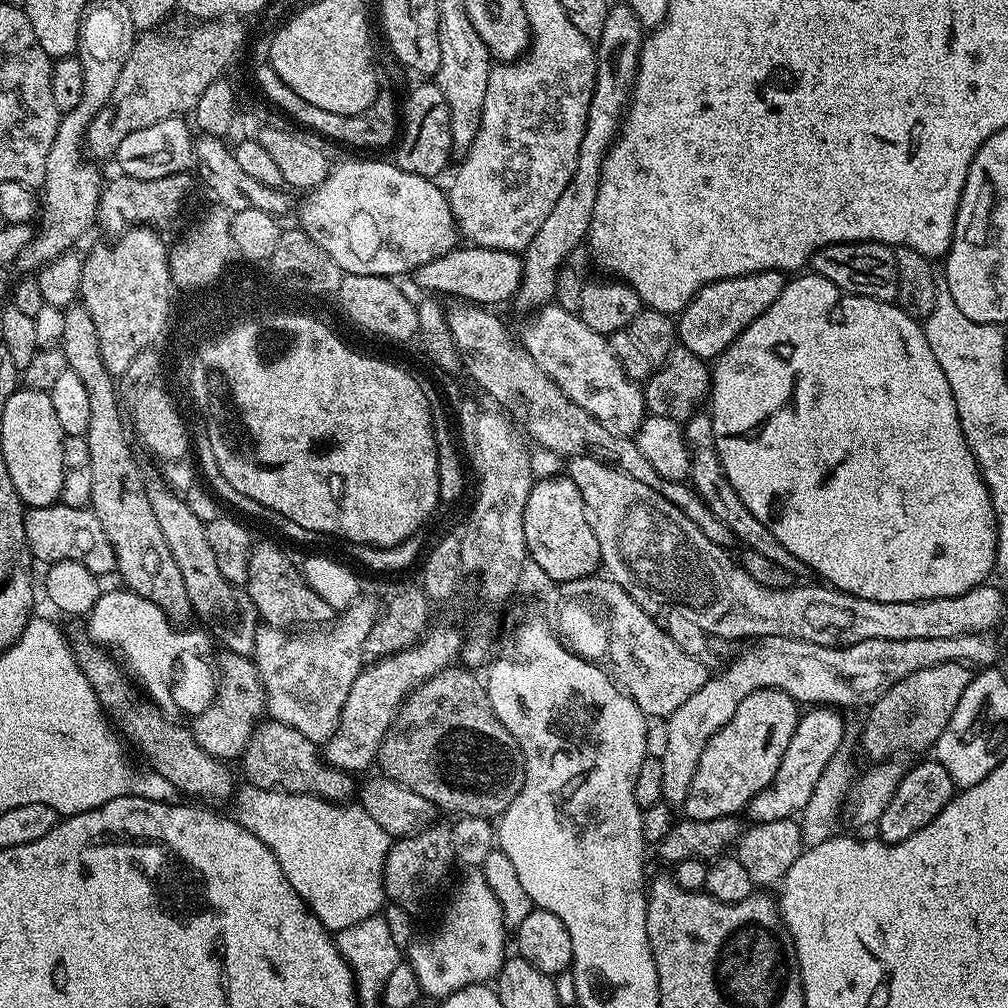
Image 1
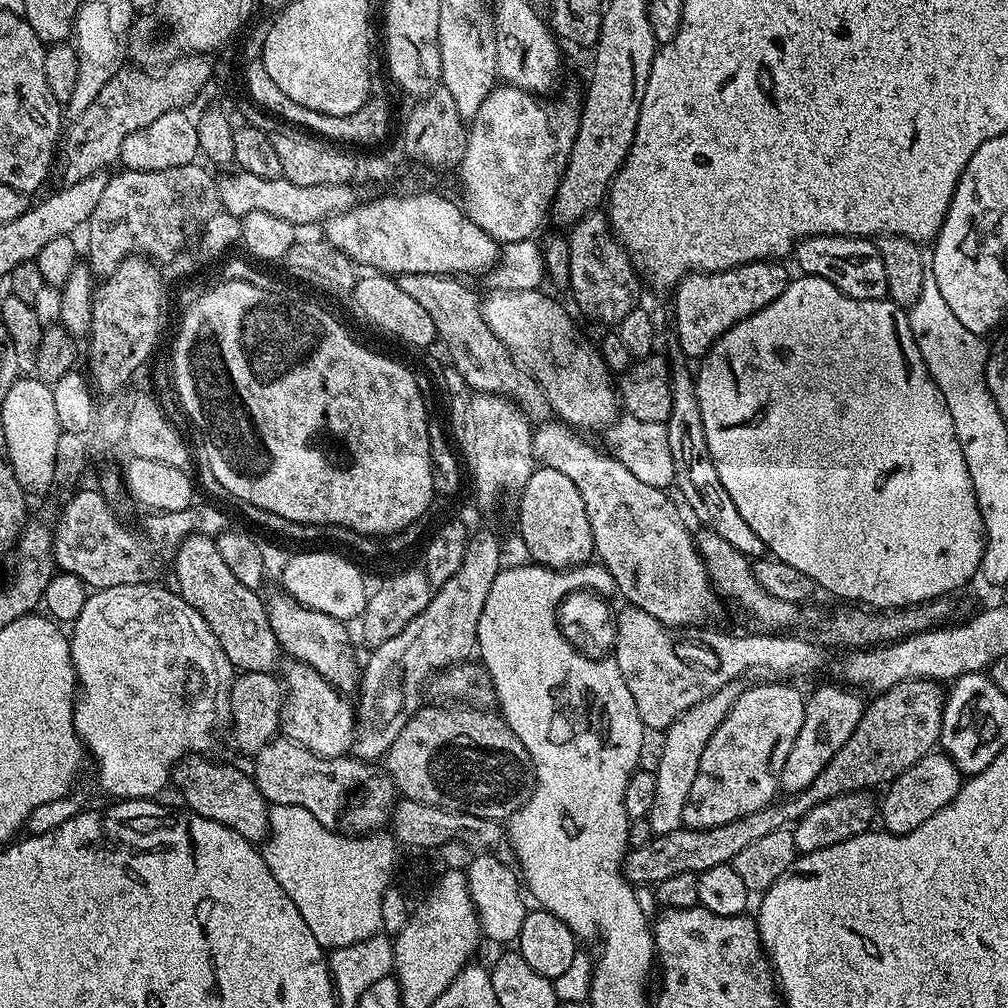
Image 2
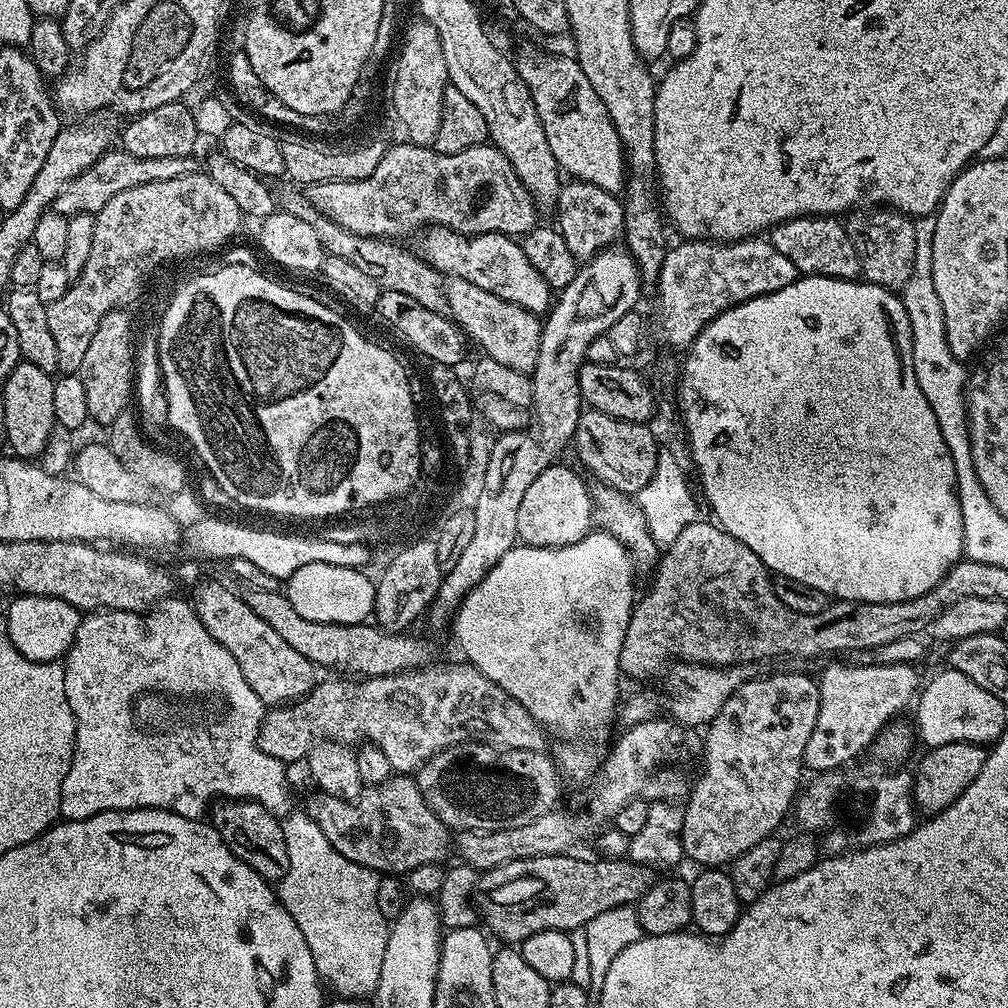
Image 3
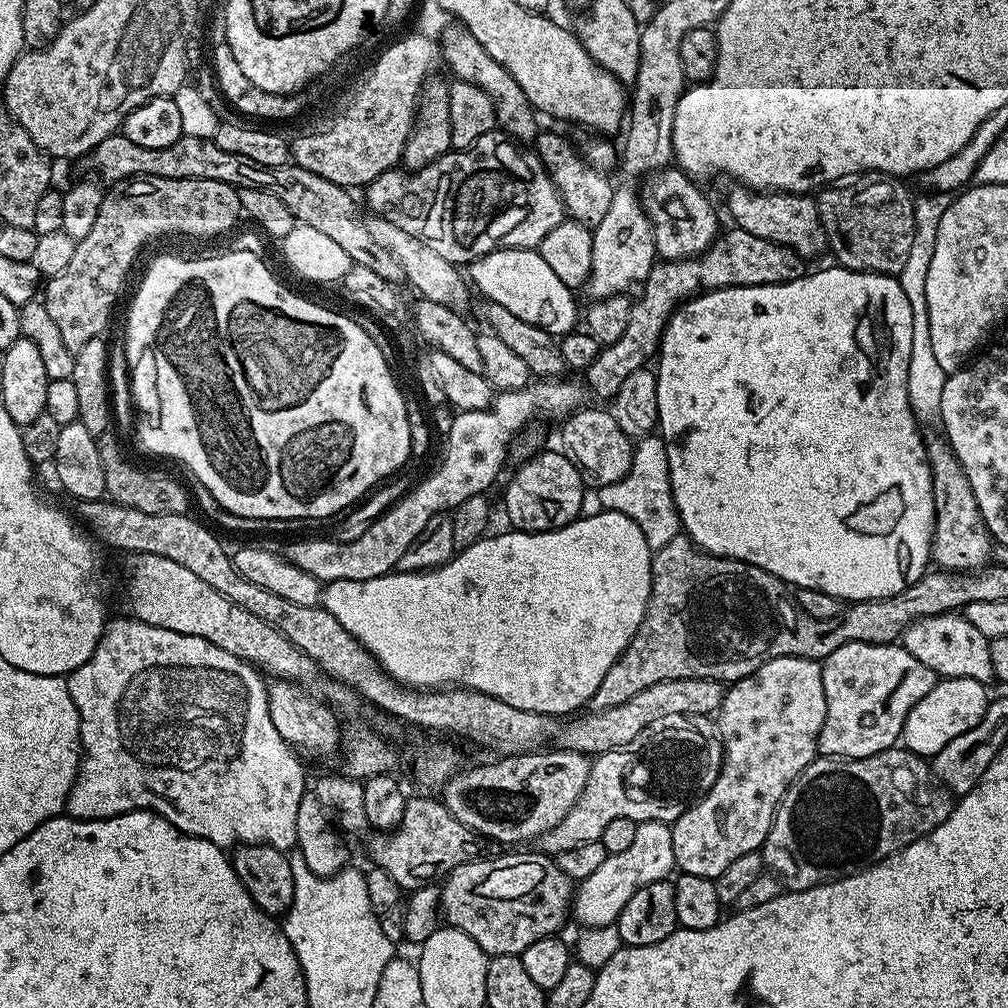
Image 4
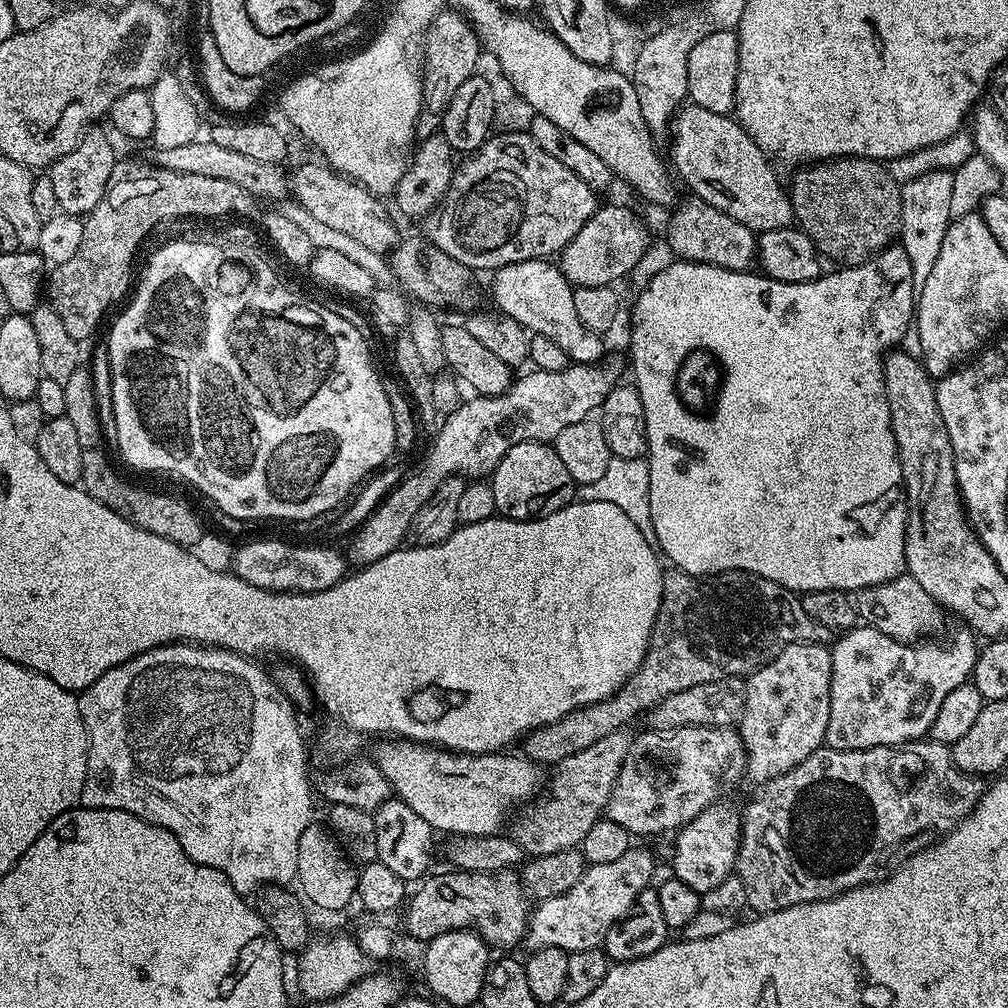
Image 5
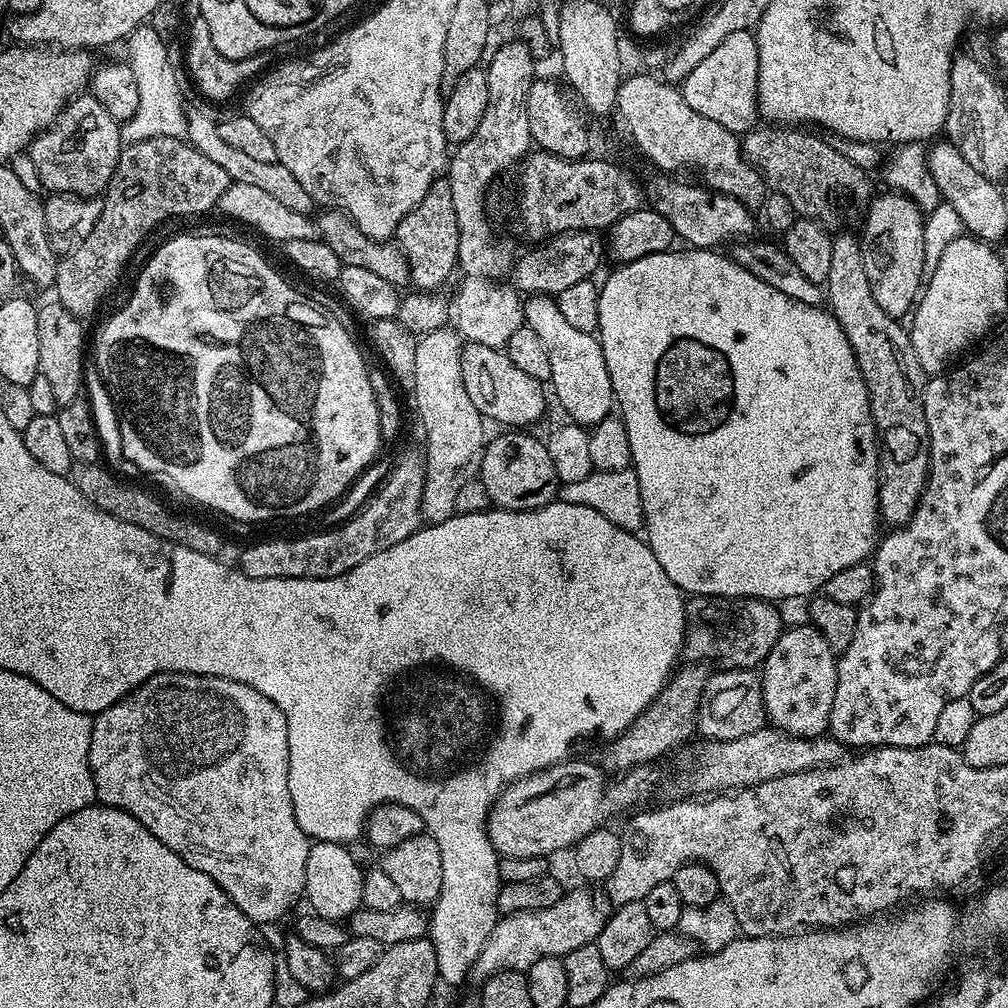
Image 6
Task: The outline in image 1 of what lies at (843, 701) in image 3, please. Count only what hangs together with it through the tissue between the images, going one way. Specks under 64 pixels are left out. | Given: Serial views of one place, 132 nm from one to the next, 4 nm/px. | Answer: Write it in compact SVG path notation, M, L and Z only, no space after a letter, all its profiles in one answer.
M812 706L805 712L808 713L805 716L803 713L796 721L794 738L790 738L782 762L778 762L775 778L748 804L746 816L752 824L799 817L806 802L810 802L810 794L814 794L814 786L818 786L818 778L822 778L822 770L826 770L829 762L843 749L840 747L844 744L844 720L835 707Z

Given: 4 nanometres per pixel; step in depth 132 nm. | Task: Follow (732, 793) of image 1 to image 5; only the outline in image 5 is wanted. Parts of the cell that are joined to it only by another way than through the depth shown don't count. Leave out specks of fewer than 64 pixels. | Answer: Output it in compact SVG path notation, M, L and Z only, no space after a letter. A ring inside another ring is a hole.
M791 644L781 650L768 664L747 677L744 686L744 713L738 731L748 754L747 779L763 786L775 776L786 774L798 762L810 758L824 744L826 726L830 722L830 678L832 653L822 644ZM725 802L712 804L702 814L695 816L690 823L675 833L676 845L672 848L672 872L671 875L677 880L686 882L690 890L703 894L706 890L714 890L718 882L722 882L727 876L733 875L736 866L736 856L740 853L740 826L742 816Z

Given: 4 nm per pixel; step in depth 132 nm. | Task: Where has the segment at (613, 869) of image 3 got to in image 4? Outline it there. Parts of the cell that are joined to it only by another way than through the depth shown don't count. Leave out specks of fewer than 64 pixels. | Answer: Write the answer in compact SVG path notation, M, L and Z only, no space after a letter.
M512 850L509 856L496 856L493 860L481 858L471 860L462 866L458 866L454 871L447 873L443 877L442 887L440 888L440 910L445 921L449 920L453 924L457 933L472 936L474 942L478 942L478 946L482 946L482 950L488 953L489 957L493 956L519 956L521 952L526 950L526 946L530 946L534 942L538 942L538 938L546 938L547 936L555 936L561 930L564 919L569 919L570 909L574 899L574 881L566 875L556 864L555 859L551 855L545 854L539 850L531 850L532 852L520 852L524 850Z

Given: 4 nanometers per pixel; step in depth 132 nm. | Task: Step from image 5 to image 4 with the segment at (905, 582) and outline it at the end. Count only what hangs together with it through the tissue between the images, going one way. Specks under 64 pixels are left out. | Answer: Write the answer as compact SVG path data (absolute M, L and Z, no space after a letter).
M943 612L930 618L916 620L905 630L902 637L902 647L922 666L930 666L940 678L974 678L987 685L994 677L994 662L992 661L992 645L974 626L956 612Z

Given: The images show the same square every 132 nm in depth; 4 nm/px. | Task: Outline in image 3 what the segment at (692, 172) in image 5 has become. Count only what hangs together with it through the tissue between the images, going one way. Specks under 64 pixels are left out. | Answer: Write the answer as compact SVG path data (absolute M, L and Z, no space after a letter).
M795 216L771 229L774 250L794 262L797 273L806 276L825 276L839 280L855 280L861 275L854 242L850 242L847 227L830 216Z

